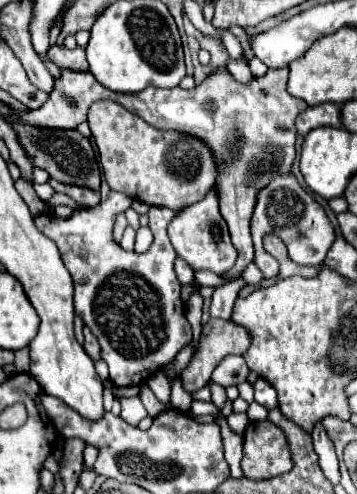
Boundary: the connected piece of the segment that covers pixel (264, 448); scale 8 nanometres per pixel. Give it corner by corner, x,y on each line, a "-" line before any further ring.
266,420
250,422
243,438
242,470
246,478
274,478
292,468
286,438
274,424

